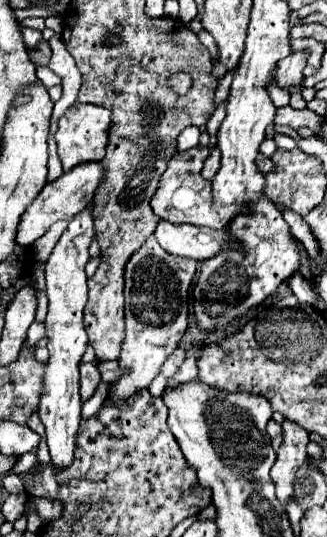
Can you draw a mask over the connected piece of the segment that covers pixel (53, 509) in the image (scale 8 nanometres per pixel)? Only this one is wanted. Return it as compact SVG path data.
M34 499L32 501L36 505L36 511L40 513L40 517L44 517L44 521L54 521L62 515L64 511L64 503L62 501L50 501L50 499Z

